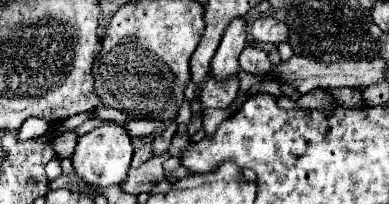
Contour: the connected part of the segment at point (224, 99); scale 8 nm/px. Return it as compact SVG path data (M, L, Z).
M232 76L222 82L218 82L214 78L206 78L206 82L202 84L202 90L200 90L200 104L204 108L222 108L224 110L238 96L238 88L240 88L238 76Z

